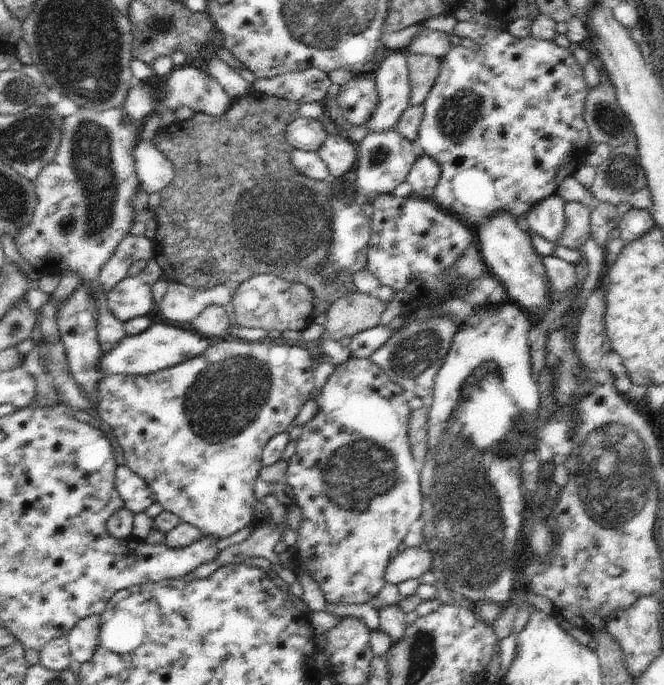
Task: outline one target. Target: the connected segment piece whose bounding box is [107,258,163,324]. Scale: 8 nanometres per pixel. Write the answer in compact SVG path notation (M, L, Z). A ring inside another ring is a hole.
M151 258L147 260L145 268L133 276L125 276L119 280L111 292L107 294L109 310L117 320L127 322L135 316L147 316L153 310L155 298L153 298L153 284L157 284L163 278L161 268Z

